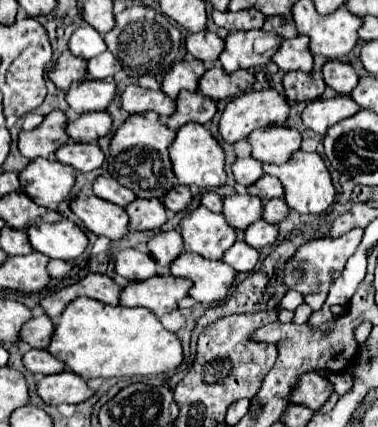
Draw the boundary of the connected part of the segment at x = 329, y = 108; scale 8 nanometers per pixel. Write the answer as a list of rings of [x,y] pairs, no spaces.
[[[335,96],[331,100],[313,100],[305,106],[301,118],[303,118],[303,124],[317,132],[317,134],[325,134],[329,126],[345,120],[345,118],[351,118],[359,112],[361,108],[349,98],[349,96]]]

